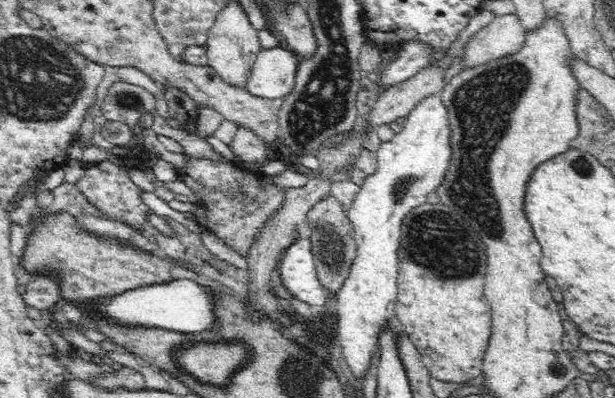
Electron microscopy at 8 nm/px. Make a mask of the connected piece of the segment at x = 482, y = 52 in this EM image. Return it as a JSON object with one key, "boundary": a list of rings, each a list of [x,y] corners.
{"boundary":[[[496,16],[463,46],[463,68],[473,68],[519,52],[527,34],[517,16]]]}

